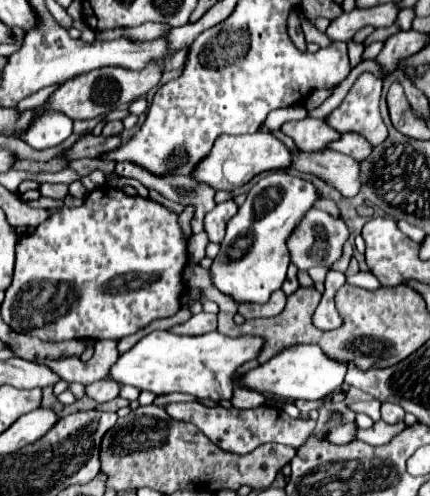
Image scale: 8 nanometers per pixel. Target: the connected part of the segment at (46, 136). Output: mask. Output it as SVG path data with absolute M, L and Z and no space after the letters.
M54 112L34 120L30 128L22 134L22 140L36 150L46 150L60 146L70 136L72 136L72 120L60 112Z

